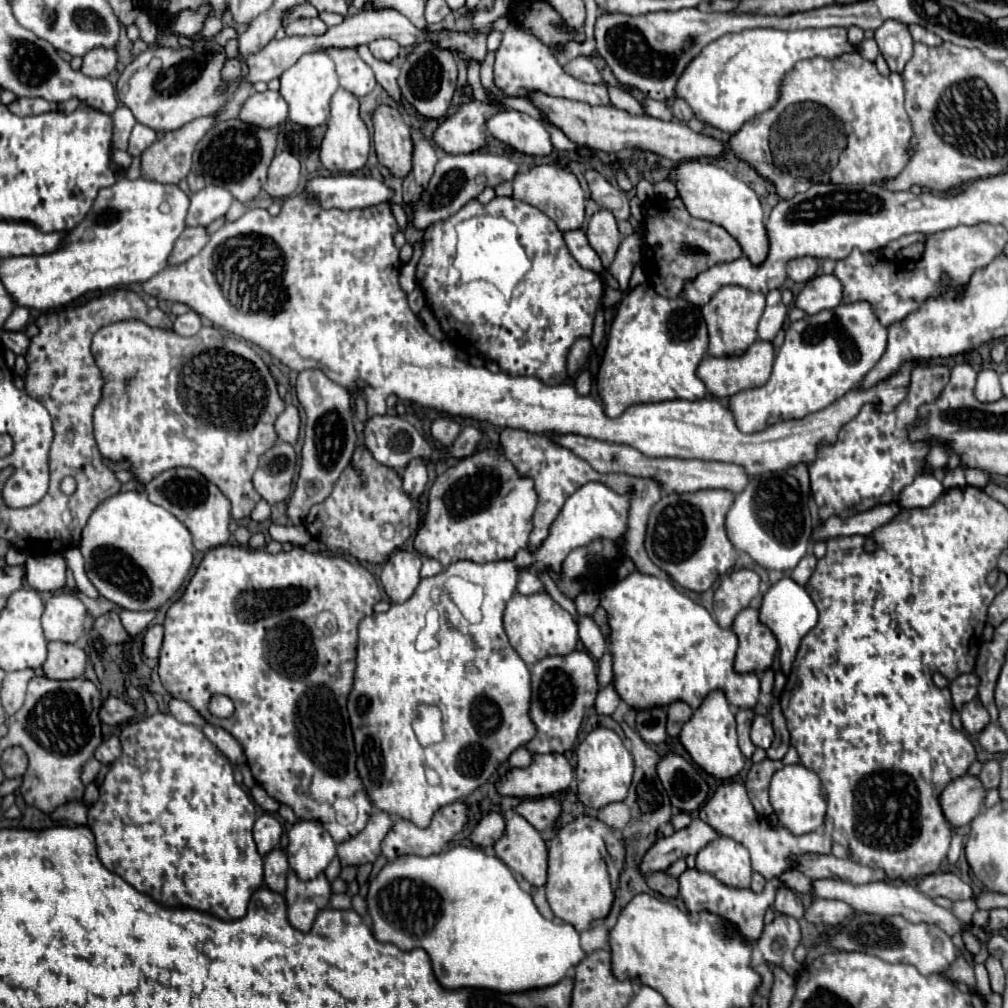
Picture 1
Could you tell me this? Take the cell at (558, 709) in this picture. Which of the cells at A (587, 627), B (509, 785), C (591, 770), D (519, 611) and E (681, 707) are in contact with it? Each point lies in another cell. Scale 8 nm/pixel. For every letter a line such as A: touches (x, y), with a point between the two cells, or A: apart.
A: touches (591, 655)
B: touches (550, 752)
C: touches (576, 745)
D: touches (551, 656)
E: apart

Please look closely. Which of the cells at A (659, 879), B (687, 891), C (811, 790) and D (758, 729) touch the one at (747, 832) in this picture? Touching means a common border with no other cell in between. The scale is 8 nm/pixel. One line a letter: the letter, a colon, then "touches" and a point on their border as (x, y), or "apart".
A: apart
B: touches (779, 874)
C: touches (794, 833)
D: apart

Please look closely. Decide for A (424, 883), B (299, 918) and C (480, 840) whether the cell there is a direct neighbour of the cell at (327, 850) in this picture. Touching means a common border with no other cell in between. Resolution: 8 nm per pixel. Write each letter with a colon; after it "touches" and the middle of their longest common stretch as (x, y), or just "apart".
A: apart
B: touches (302, 879)
C: apart

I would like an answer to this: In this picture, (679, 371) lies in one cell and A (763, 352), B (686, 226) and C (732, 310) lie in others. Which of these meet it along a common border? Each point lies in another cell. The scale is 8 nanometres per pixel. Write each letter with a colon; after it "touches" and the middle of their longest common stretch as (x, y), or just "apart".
A: touches (700, 377)
B: touches (661, 294)
C: touches (707, 329)

